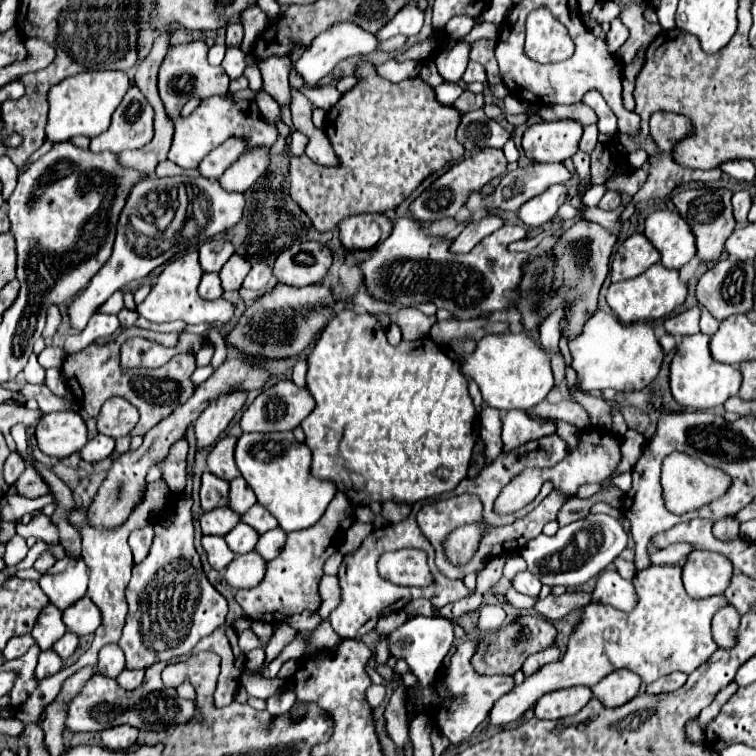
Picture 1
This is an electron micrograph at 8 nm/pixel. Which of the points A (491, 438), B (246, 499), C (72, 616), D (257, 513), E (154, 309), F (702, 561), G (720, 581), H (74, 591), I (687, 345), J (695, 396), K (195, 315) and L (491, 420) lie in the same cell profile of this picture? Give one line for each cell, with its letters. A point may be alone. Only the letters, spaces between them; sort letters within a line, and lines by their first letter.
A L
B
C
D
E K
F G
H
I J

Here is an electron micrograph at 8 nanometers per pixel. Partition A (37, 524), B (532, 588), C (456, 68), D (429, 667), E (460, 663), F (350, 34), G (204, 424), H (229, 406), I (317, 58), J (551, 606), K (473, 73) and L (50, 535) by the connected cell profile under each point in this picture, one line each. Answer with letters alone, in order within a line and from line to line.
A L
B
C
D
E
F I
G H
J
K

